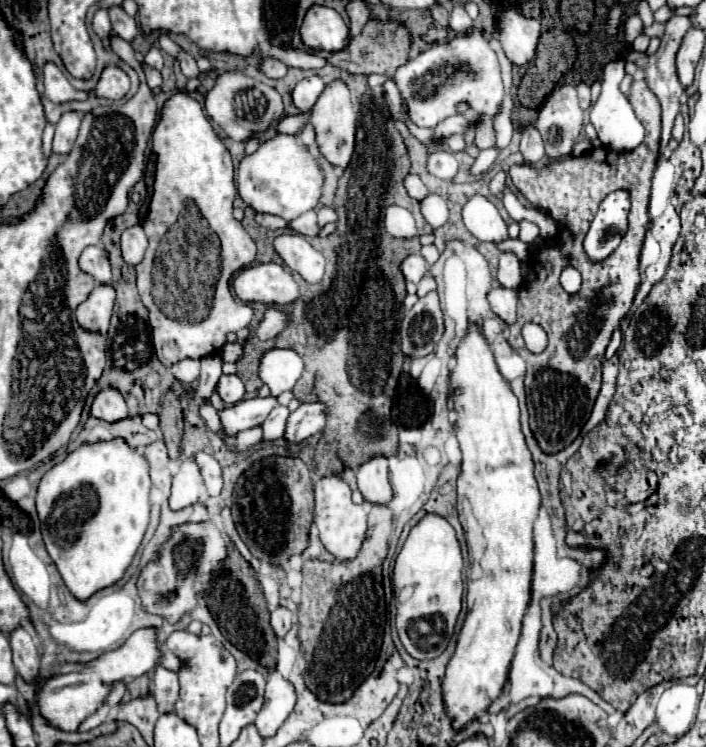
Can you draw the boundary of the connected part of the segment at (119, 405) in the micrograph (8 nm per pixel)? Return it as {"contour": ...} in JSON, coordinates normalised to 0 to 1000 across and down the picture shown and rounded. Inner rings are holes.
{"contour":[[[154,518],[135,531],[135,537],[129,542],[129,556],[137,561],[146,561],[152,566],[166,566],[166,564],[174,564],[177,558],[183,558],[183,550],[180,550],[180,542],[177,542],[177,534],[171,531],[171,526]]]}

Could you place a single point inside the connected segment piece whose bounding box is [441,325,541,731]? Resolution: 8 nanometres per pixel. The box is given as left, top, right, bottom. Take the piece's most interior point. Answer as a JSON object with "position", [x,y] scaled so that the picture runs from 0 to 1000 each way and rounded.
{"position":[705,672]}

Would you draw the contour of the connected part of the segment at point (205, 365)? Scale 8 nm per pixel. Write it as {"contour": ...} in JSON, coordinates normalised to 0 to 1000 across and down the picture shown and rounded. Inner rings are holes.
{"contour":[[[293,475],[285,481],[285,495],[282,503],[282,521],[271,529],[262,529],[265,534],[296,534],[302,521],[314,502],[314,482],[310,475]],[[305,494],[305,497],[302,497]]]}

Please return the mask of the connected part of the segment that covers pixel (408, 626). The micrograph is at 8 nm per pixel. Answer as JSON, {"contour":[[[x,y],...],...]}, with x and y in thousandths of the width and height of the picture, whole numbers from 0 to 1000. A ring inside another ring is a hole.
{"contour":[[[602,689],[579,714],[562,743],[557,762],[557,788],[562,802],[562,847],[585,882],[616,882],[642,850],[653,821],[656,799],[656,746],[642,705],[622,689]]]}

